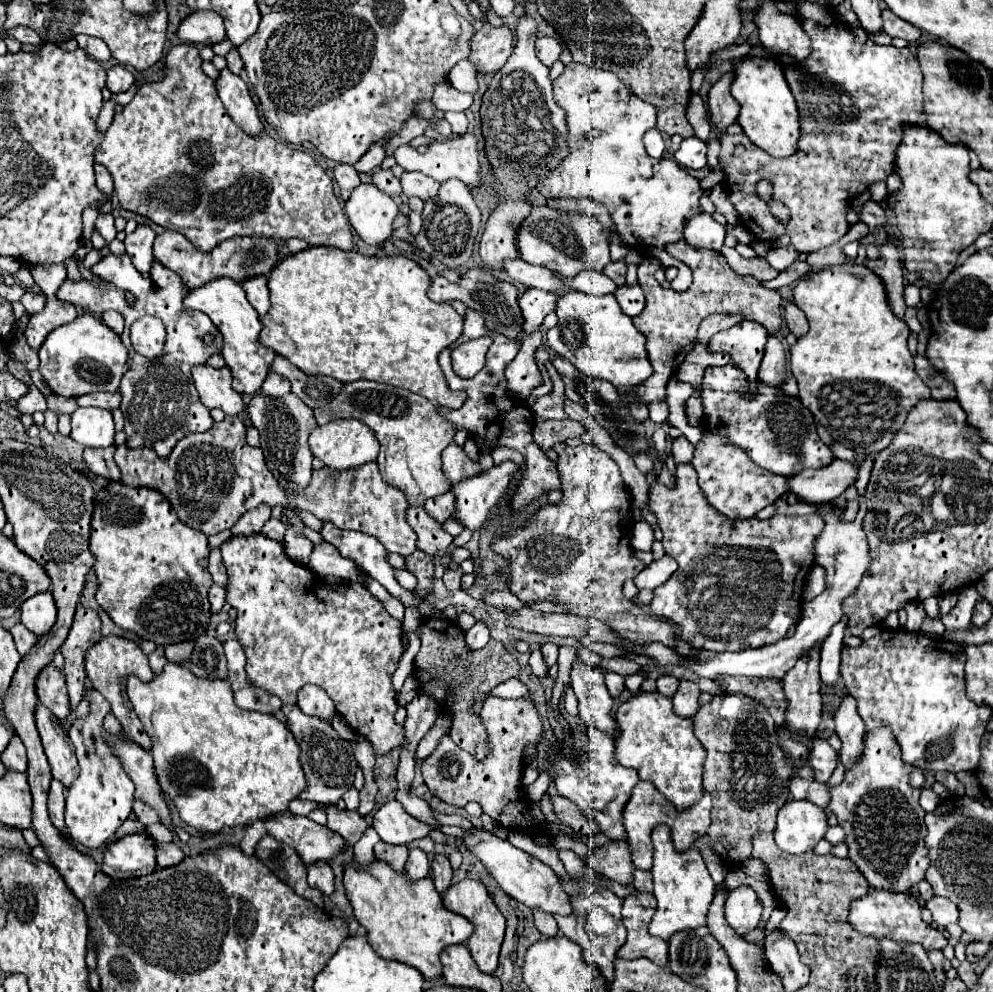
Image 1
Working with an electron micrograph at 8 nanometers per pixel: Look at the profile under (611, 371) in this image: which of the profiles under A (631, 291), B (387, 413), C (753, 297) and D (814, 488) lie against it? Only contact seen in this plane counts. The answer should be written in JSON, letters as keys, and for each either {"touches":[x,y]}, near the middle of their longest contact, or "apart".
{"A":{"touches":[620,306]},"B":"apart","C":{"touches":[646,353]},"D":"apart"}

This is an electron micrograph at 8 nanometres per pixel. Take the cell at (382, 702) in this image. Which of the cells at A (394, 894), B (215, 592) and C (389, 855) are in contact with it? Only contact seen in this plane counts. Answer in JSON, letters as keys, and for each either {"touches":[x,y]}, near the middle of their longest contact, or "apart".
{"A":"apart","B":{"touches":[225,594]},"C":"apart"}

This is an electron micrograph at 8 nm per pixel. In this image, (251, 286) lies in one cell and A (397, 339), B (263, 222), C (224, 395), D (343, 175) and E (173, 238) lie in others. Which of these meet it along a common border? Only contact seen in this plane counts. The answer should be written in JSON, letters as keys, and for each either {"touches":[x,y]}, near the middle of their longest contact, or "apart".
{"A":{"touches":[269,299]},"B":"apart","C":"apart","D":"apart","E":{"touches":[254,277]}}

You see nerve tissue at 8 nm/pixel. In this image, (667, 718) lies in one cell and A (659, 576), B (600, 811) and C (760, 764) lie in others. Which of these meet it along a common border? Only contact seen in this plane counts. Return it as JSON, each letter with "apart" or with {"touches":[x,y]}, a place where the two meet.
{"A":"apart","B":{"touches":[620,762]},"C":{"touches":[704,751]}}

